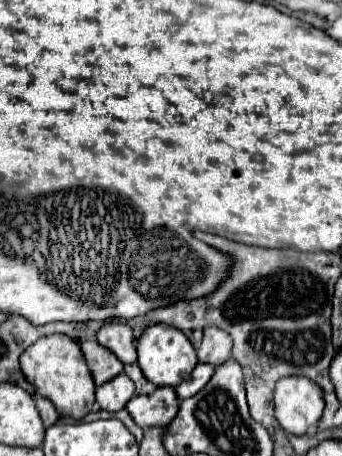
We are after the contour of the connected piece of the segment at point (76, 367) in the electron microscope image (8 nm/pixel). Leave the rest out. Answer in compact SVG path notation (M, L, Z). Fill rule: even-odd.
M50 334L50 336L36 340L20 356L20 366L28 382L34 384L40 396L48 398L56 406L58 414L80 420L92 410L96 384L92 382L92 374L84 362L84 354L78 342L74 342L72 338L64 334Z

